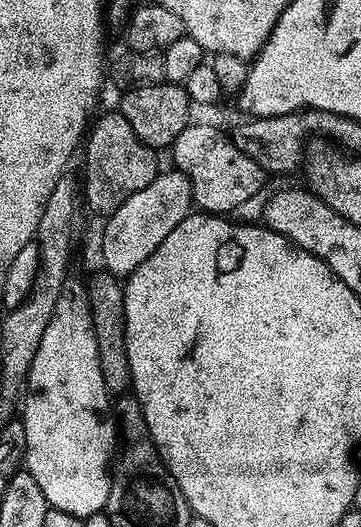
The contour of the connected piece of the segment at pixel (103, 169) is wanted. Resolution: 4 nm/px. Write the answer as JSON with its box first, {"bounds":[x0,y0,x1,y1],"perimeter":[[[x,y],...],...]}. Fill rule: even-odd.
{"bounds":[82,110,158,214],"perimeter":[[[119,110],[102,112],[91,121],[86,133],[86,143],[82,148],[82,156],[84,152],[82,200],[94,211],[110,214],[118,210],[118,206],[122,206],[122,202],[126,202],[130,194],[138,194],[138,190],[143,190],[145,186],[150,186],[150,182],[154,182],[158,174],[157,153],[141,142],[138,134],[134,134],[134,126],[126,122],[126,118]]]}

